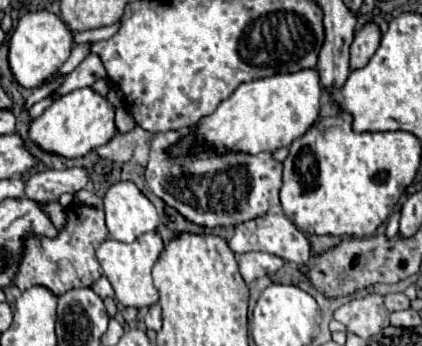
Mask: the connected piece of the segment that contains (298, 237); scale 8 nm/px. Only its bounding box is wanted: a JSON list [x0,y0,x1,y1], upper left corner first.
[229,213,311,265]

